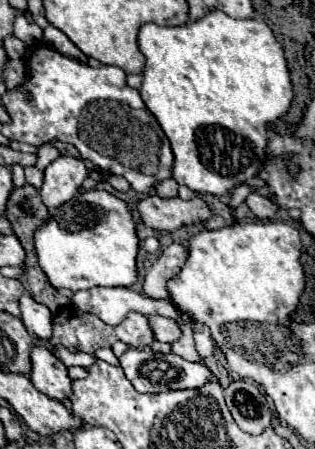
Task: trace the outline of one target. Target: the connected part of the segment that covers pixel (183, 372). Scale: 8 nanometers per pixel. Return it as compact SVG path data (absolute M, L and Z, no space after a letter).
M130 347L120 357L120 365L122 365L128 381L140 393L162 393L162 391L170 391L170 389L198 389L206 381L212 379L212 371L204 363L190 363L174 353L160 355L160 353L154 353L150 347L144 347L144 349Z

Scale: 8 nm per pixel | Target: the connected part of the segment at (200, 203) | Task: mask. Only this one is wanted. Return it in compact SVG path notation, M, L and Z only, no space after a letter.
M150 195L144 201L140 201L138 211L148 227L170 233L184 225L206 221L212 215L208 203L202 197L184 201L180 197L160 199L158 195Z

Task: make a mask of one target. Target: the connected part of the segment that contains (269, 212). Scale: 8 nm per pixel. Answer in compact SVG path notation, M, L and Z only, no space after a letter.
M252 193L248 199L246 199L246 205L252 209L252 213L260 219L272 219L278 211L278 205L270 199L270 197L264 197L264 195L258 195L258 193Z

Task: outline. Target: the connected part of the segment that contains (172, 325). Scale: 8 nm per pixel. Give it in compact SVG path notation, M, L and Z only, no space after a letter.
M162 315L150 317L150 325L152 325L152 331L158 341L174 343L180 337L180 325L170 317L162 317Z

